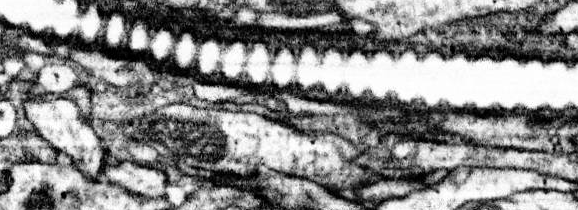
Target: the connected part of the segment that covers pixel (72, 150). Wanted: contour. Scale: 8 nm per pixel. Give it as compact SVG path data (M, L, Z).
M58 98L58 100L50 100L50 102L26 102L26 116L28 120L34 124L34 128L38 130L38 134L56 150L66 154L76 168L90 180L96 180L98 174L104 168L104 158L106 158L106 148L102 146L102 140L96 136L96 132L92 130L92 126L80 118L78 106L72 100L66 98Z

